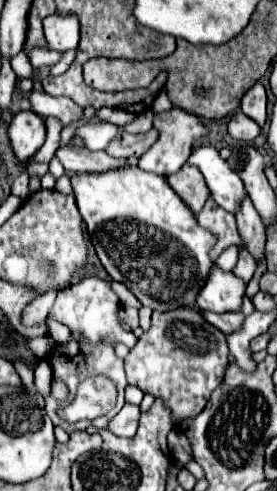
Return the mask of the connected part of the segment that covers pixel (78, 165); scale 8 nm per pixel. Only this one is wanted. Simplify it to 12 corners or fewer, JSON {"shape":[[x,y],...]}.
{"shape":[[62,145],[56,157],[66,173],[108,171],[124,159],[106,151]]}

